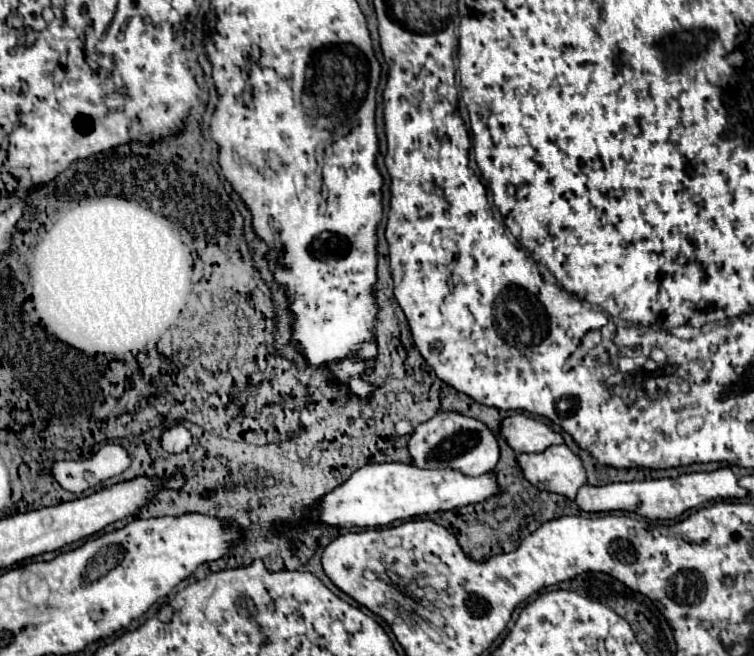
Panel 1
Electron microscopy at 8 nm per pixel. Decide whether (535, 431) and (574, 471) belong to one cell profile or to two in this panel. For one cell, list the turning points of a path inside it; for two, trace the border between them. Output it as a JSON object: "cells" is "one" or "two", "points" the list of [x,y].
{"cells":"two","points":[[518,455],[522,453],[544,452],[545,450],[547,450],[547,448],[549,448],[549,446],[558,446],[565,443]]}

